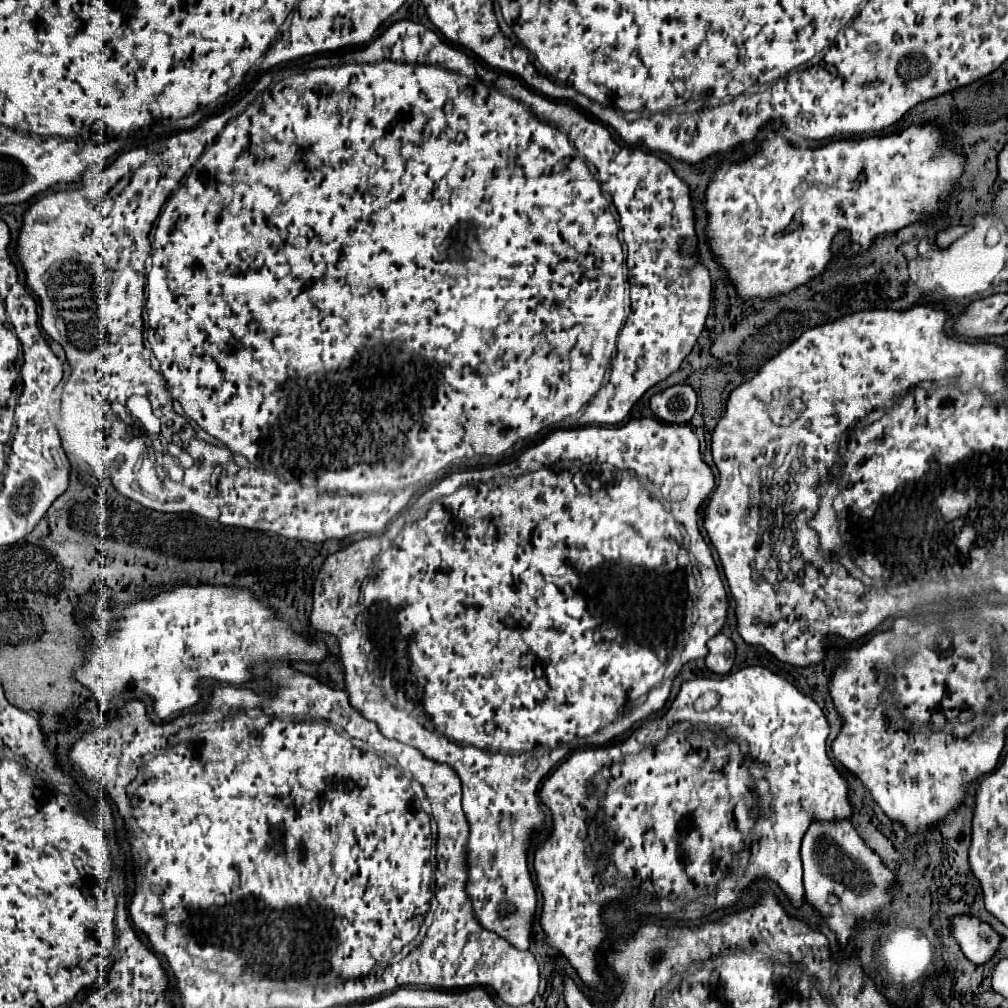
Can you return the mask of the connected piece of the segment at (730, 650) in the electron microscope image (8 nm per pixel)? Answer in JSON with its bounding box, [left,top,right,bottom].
[706,633,736,675]

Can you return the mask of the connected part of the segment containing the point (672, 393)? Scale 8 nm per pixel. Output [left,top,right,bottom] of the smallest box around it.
[650,385,696,423]

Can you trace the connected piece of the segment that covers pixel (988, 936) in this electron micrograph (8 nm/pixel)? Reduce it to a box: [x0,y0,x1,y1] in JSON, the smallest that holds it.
[952,917,1000,965]

